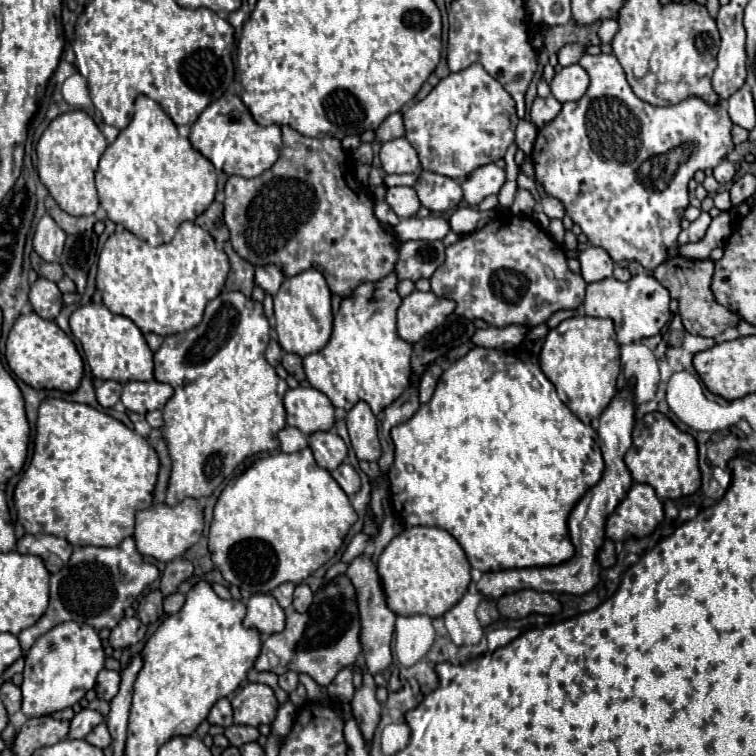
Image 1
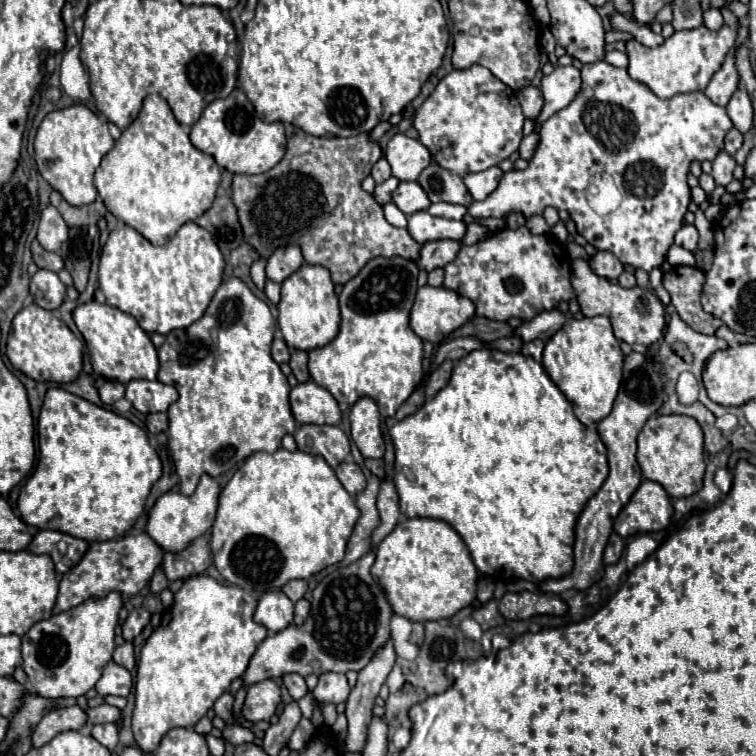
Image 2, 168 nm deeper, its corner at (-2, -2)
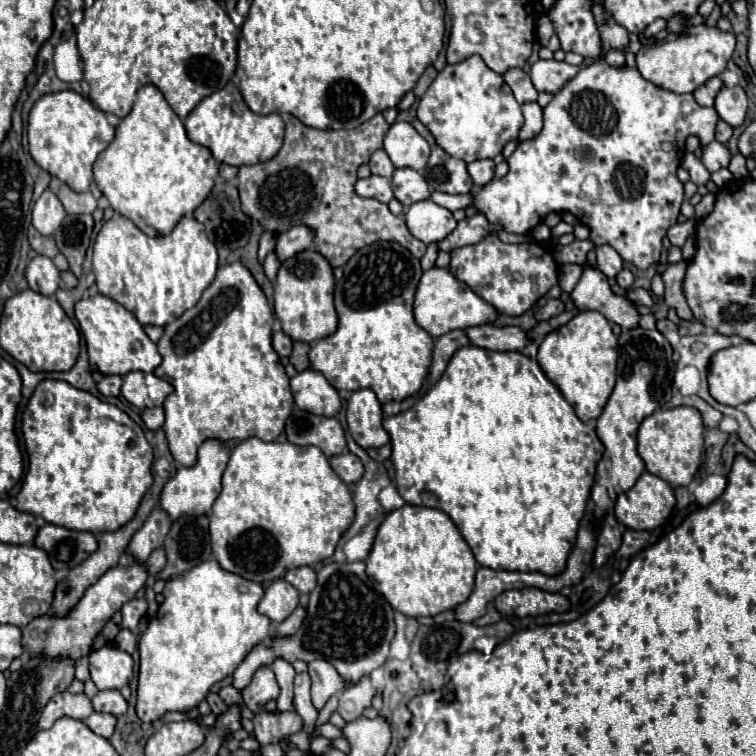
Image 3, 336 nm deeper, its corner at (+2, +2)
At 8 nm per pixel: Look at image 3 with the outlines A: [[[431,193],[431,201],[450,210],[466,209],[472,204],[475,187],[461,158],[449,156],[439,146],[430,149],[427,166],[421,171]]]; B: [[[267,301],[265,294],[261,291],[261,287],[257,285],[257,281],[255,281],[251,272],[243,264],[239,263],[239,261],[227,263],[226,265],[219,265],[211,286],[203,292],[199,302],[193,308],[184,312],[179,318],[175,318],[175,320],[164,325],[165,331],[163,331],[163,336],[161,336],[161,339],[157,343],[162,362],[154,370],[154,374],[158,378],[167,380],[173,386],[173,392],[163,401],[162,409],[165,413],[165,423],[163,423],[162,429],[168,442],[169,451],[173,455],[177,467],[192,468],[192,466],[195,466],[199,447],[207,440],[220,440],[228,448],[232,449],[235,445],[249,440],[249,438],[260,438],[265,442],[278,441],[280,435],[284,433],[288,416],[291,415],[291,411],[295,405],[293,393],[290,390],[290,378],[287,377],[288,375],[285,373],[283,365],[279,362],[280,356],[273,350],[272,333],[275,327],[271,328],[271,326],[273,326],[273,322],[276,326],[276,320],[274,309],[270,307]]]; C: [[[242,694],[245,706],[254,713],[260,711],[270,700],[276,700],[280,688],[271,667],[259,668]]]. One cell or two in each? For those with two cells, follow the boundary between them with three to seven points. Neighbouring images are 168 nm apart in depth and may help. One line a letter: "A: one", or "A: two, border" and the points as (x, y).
A: two, border (432, 192), (444, 191), (451, 194), (471, 193)
B: one
C: one

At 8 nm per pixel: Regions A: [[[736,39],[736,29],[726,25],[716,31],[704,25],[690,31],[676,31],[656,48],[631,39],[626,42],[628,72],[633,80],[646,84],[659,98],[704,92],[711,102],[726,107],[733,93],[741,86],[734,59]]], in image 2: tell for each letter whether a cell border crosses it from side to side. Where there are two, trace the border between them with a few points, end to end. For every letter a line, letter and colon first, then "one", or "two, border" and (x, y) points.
A: two, border (733, 49), (727, 53), (720, 67), (706, 84), (704, 91)

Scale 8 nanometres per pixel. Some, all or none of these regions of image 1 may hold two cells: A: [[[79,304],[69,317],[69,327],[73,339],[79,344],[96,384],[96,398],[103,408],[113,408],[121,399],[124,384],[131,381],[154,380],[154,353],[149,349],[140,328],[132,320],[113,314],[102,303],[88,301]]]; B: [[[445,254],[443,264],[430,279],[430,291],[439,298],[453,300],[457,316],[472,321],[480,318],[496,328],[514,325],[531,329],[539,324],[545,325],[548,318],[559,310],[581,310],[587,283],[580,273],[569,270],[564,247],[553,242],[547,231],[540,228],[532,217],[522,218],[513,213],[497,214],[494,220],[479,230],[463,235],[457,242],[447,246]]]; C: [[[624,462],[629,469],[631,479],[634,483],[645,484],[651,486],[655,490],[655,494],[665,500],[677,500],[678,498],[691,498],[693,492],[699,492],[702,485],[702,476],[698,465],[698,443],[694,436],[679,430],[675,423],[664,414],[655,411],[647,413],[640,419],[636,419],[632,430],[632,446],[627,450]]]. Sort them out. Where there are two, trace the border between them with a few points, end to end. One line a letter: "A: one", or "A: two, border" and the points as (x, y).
A: two, border (97, 382), (111, 379), (118, 381), (122, 385)
B: one
C: one

